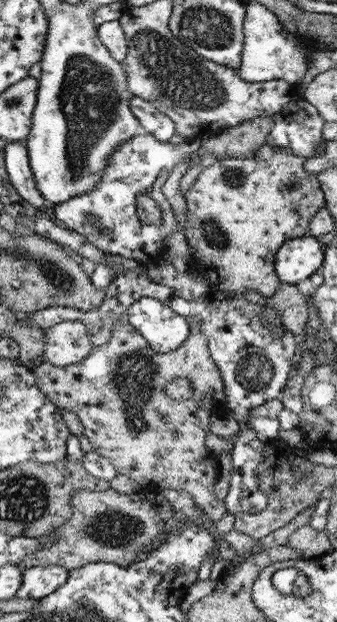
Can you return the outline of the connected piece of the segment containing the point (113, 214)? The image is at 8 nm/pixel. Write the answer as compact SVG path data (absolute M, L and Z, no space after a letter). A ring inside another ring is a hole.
M142 130L121 146L117 146L117 153L109 157L102 181L94 189L53 207L57 221L61 220L65 224L64 228L84 235L91 245L105 254L128 257L140 263L163 259L164 239L175 232L176 217L162 192L162 185L175 166L189 158L193 152L201 151L200 143L201 140L185 140L180 145L173 145ZM137 197L152 197L160 205L163 215L161 226L145 225L139 220L136 211ZM87 216L99 218L101 229L111 234L101 234L101 229L89 228L89 223L85 223Z

